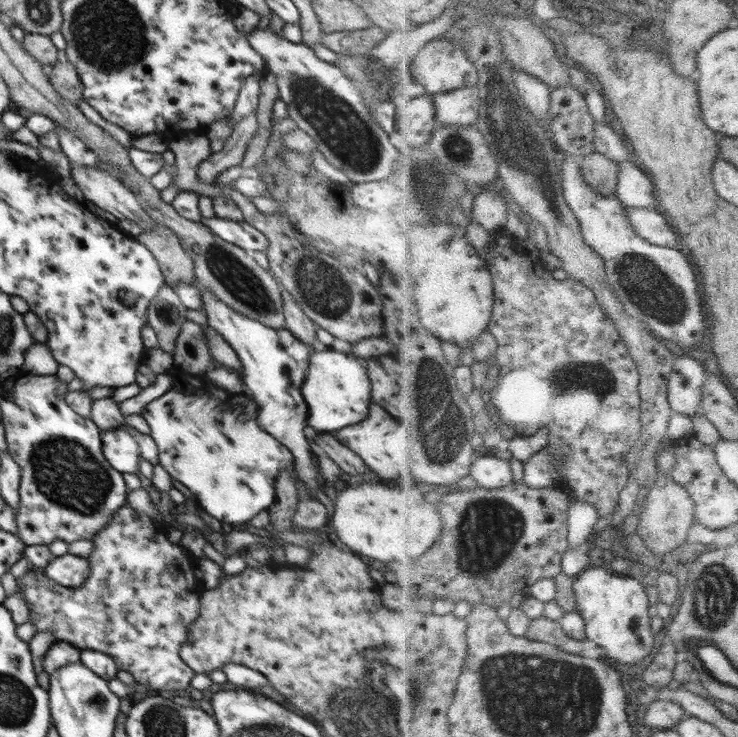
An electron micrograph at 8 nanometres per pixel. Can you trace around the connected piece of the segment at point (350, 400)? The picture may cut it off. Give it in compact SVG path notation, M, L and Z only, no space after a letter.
M332 348L311 352L306 376L301 384L301 393L308 406L307 425L318 433L324 433L364 420L370 408L370 382L365 364L354 353L338 352Z

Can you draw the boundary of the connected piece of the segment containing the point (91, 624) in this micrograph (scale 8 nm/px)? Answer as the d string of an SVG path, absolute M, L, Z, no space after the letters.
M126 503L111 516L111 519L90 541L93 543L93 549L85 558L90 567L90 574L80 587L66 588L66 586L54 582L45 572L42 572L41 577L37 577L29 572L30 569L21 576L20 580L16 580L18 585L18 591L16 593L20 593L23 596L29 610L28 622L32 622L32 626L36 628L36 634L50 631L56 642L66 642L80 650L95 650L107 654L114 660L119 670L132 674L135 682L144 686L144 688L150 688L152 690L154 690L154 688L156 688L156 690L180 690L180 692L183 692L184 689L191 685L191 681L195 676L192 669L180 660L179 652L182 645L186 643L186 639L188 639L188 627L190 627L190 625L194 623L194 620L198 619L200 615L200 596L204 589L198 580L196 571L199 559L190 553L182 552L183 548L179 545L172 544L167 539L167 527L156 523L147 514L135 511Z

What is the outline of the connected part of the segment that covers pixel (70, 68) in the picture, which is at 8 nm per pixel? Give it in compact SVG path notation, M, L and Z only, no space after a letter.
M65 57L60 58L52 66L49 81L56 89L56 92L59 92L64 97L64 100L68 100L74 105L83 100L83 86L80 82L80 77L74 65Z

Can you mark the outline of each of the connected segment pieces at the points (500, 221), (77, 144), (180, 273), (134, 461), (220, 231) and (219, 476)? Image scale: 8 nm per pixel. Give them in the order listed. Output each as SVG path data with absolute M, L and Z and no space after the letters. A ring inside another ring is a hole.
M484 191L475 198L474 221L481 223L491 234L508 226L508 204L499 192Z
M60 124L51 125L51 130L60 137L61 151L68 157L72 167L99 167L102 161L96 157L94 151L88 149L86 144L74 136L73 132L62 128Z
M159 225L153 230L140 233L136 239L148 248L156 258L166 285L174 288L179 282L194 284L195 275L192 258L184 250L173 230L165 225Z
M119 427L101 433L102 450L112 468L134 474L139 469L141 454L138 443L125 429Z
M215 216L214 218L203 218L202 224L221 239L236 244L249 253L258 250L266 252L268 248L267 236L246 221L238 222Z
M174 370L176 380L172 381L171 390L165 392L158 400L154 400L144 408L141 415L151 428L150 436L155 440L159 450L159 465L168 474L180 481L195 496L198 506L214 516L218 522L235 526L252 520L259 512L267 510L275 499L275 482L277 476L294 465L293 454L268 434L259 424L256 424L258 406L248 395L232 396L222 387L216 388L212 382L202 384L202 374L190 373L184 376L184 370ZM214 420L218 420L218 428L214 428Z

